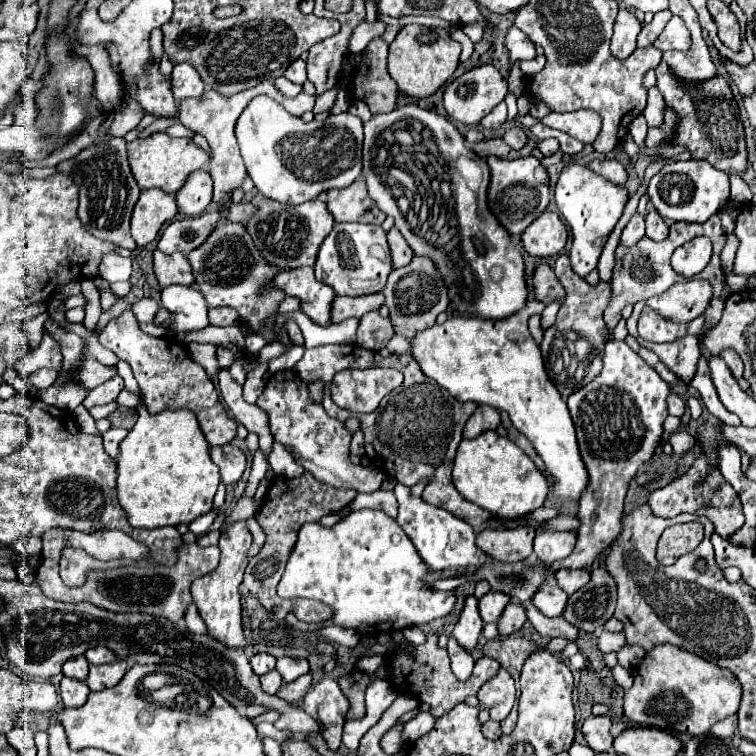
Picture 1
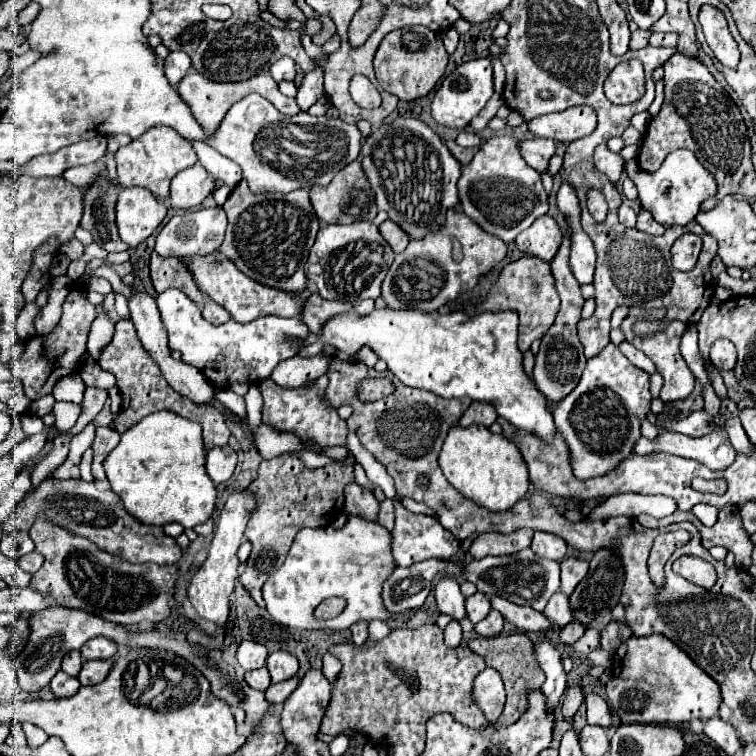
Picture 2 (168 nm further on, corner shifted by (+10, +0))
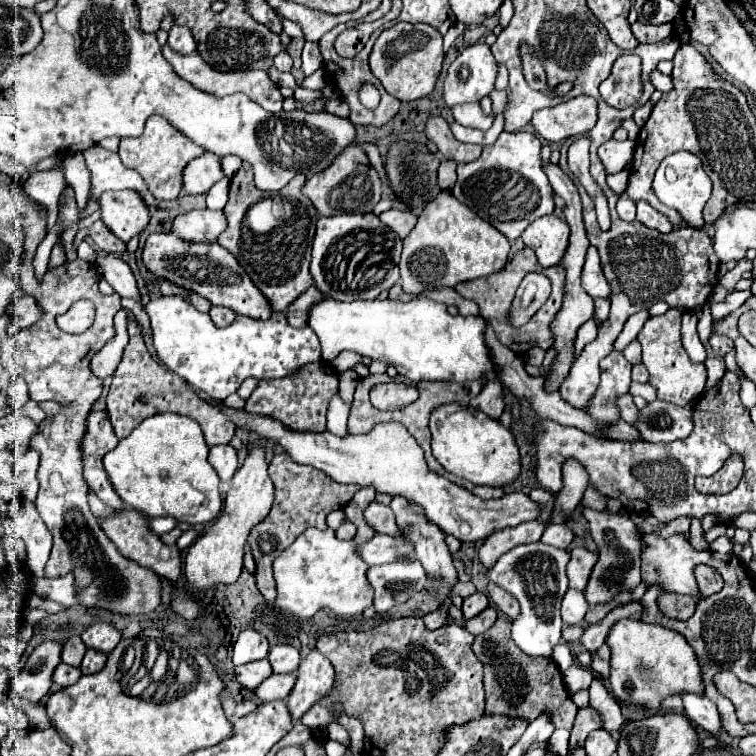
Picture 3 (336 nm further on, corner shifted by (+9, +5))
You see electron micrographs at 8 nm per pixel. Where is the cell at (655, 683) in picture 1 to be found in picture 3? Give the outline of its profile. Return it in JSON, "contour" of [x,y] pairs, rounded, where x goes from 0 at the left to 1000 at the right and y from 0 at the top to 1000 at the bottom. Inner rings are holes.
{"contour":[[[827,817],[808,831],[803,852],[808,857],[806,910],[819,929],[866,942],[874,937],[877,926],[890,918],[933,918],[922,868],[906,844],[893,833]]]}

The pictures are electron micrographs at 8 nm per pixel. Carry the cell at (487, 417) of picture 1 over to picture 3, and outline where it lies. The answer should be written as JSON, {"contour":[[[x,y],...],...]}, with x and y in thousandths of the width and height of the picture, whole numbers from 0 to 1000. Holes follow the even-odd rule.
{"contour":[[[652,503],[639,511],[639,516],[620,532],[623,540],[642,545],[647,553],[657,556],[665,548],[668,532],[665,532],[665,511],[660,503]]]}

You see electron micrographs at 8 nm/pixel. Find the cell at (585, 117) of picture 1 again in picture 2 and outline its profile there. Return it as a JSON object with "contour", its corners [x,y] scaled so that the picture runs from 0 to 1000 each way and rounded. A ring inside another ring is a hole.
{"contour":[[[765,139],[743,149],[714,152],[698,163],[698,171],[709,181],[754,189],[780,179],[788,171],[788,149],[778,139]]]}

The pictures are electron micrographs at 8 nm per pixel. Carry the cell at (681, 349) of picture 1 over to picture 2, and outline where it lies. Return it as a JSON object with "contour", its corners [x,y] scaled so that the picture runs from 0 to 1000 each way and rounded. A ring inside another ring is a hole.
{"contour":[[[841,405],[833,406],[832,415],[825,422],[825,427],[823,427],[823,438],[828,440],[831,454],[836,454],[841,462],[849,462],[849,464],[862,475],[862,480],[868,483],[868,491],[878,499],[878,509],[876,509],[876,517],[873,517],[873,528],[876,528],[878,533],[889,533],[889,530],[897,530],[897,528],[907,528],[907,525],[915,520],[918,507],[921,507],[918,496],[913,493],[907,478],[905,478],[902,470],[899,470],[899,448],[902,448],[905,438],[907,438],[907,430],[905,430],[902,425],[892,422],[892,425],[886,425],[886,427],[876,435],[876,439],[870,439],[849,448],[849,446],[844,446],[844,443],[836,438],[836,430],[839,430],[841,425],[847,425],[847,421],[848,423],[865,425],[877,423],[877,418],[880,418],[868,417],[868,419],[854,422],[852,414],[865,414],[865,409],[852,409],[851,406]]]}

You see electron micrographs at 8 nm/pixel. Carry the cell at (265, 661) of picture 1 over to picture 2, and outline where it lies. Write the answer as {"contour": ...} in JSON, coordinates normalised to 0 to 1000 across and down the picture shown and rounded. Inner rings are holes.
{"contour":[[[320,848],[312,861],[315,880],[323,888],[333,888],[333,885],[347,882],[352,877],[352,869],[354,869],[354,858],[339,848]]]}

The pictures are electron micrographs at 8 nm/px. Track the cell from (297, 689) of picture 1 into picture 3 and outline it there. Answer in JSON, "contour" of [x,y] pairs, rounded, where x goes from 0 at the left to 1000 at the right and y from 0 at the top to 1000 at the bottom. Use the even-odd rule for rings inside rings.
{"contour":[[[358,892],[340,913],[337,918],[343,921],[343,926],[348,929],[358,929],[358,926],[377,926],[385,915],[385,910],[390,907],[390,892]]]}

